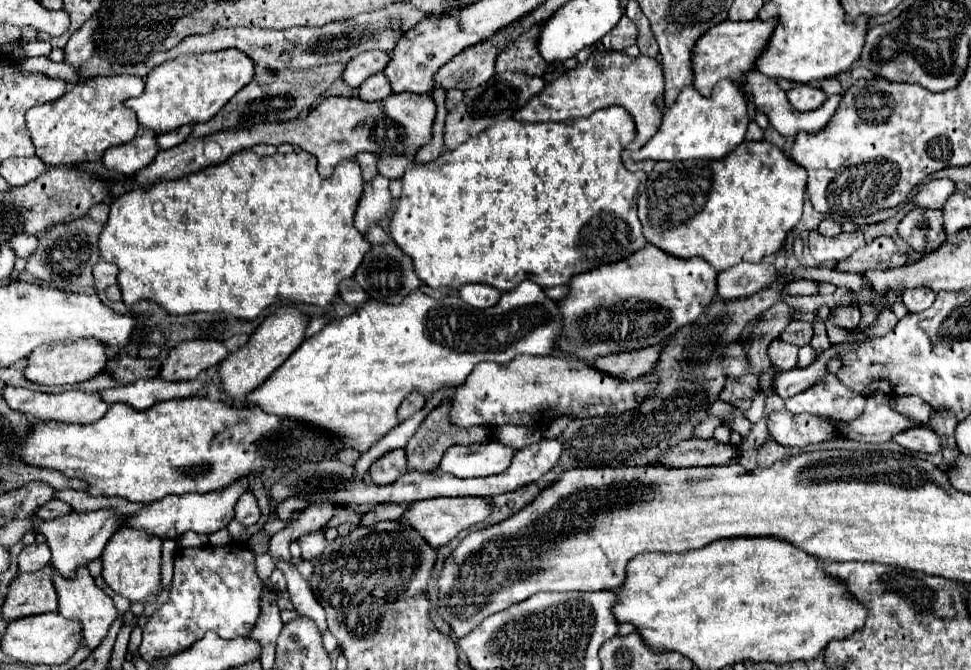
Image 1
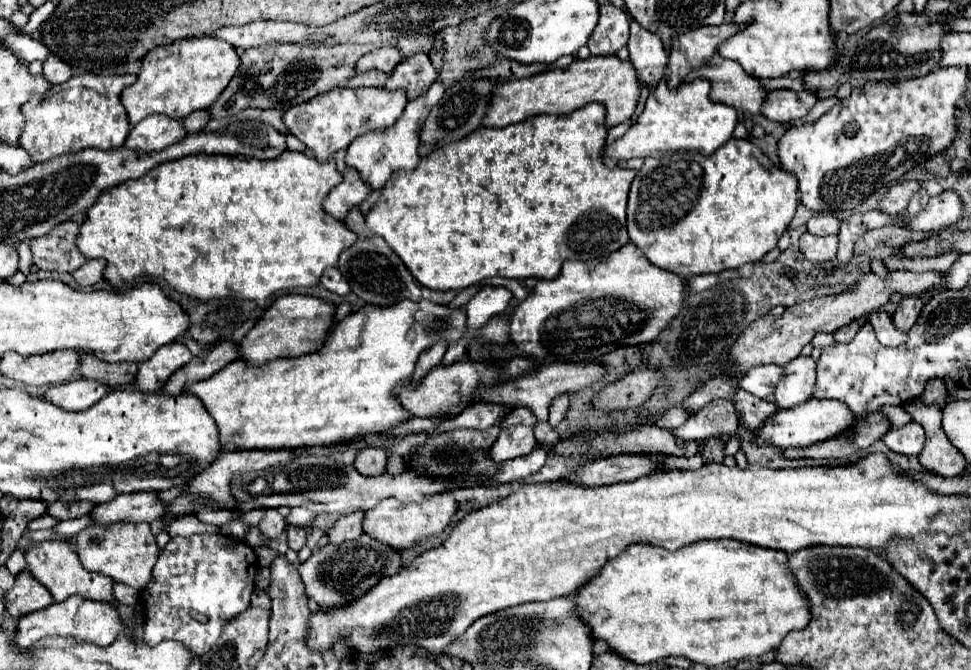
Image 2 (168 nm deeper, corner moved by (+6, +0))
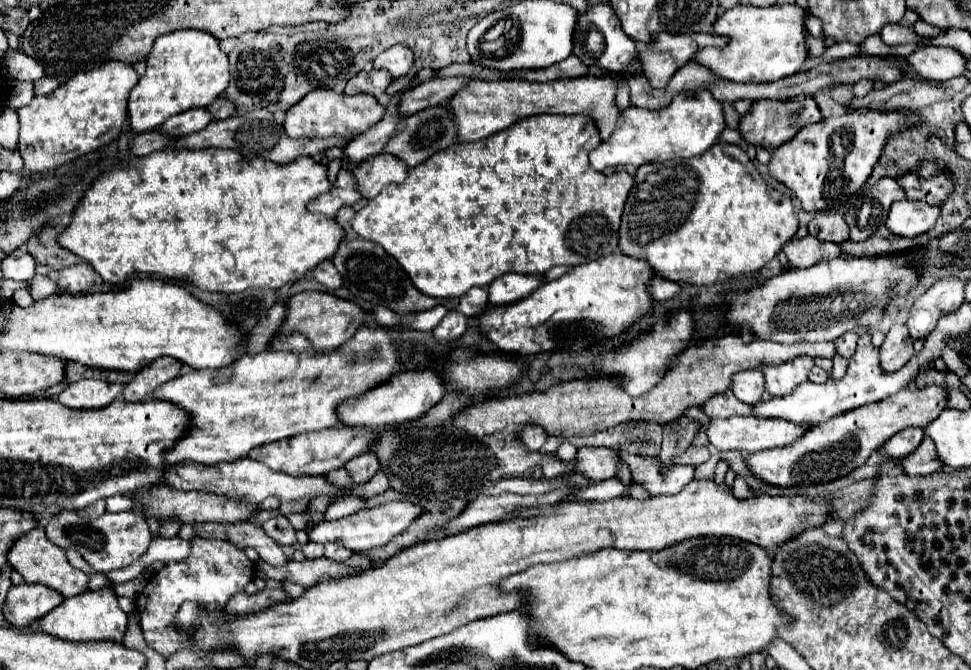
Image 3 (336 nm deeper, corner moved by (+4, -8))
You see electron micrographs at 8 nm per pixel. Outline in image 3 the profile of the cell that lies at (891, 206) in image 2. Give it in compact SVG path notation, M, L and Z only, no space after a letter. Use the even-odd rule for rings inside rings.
M880 178L868 192L882 206L884 212L888 212L888 208L892 206L894 200L902 200L904 198L904 190L896 184L894 178Z

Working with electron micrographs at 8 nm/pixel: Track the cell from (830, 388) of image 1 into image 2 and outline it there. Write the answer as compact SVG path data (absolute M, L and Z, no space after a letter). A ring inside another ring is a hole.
M798 356L786 368L786 380L774 390L778 408L792 408L814 396L816 362L810 356Z

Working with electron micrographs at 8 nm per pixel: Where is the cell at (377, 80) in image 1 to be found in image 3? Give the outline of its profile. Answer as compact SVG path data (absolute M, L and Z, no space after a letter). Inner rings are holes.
M360 72L356 76L352 76L346 84L346 94L356 94L356 92L366 92L366 94L374 94L374 88L372 88L372 80L370 80L370 74L366 72Z

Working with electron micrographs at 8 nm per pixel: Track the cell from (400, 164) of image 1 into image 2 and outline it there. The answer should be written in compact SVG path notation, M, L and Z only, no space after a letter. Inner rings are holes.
M436 80L430 90L422 96L418 96L418 100L412 100L404 114L398 118L398 122L382 132L372 132L366 134L358 140L354 140L354 144L348 146L348 154L346 154L346 162L348 166L356 168L362 176L362 180L366 180L366 184L370 184L372 188L382 188L386 184L386 180L396 172L396 170L412 170L416 168L416 164L420 162L418 156L418 146L420 146L420 130L428 118L428 112L442 100L446 88L440 80Z

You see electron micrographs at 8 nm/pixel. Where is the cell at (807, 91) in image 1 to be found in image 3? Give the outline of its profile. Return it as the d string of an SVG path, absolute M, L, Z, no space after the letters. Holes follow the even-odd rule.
M802 96L798 100L756 100L750 106L748 114L742 116L738 132L748 146L760 146L760 148L766 148L772 152L774 148L792 140L800 132L802 126L820 122L820 120L822 120L822 114L820 114L814 98L810 98L810 96Z

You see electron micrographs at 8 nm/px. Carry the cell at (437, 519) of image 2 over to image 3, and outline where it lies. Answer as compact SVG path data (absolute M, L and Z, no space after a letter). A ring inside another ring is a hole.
M388 502L382 506L374 506L374 508L354 512L350 516L344 516L338 520L322 520L322 522L314 524L312 530L308 530L308 540L320 542L320 544L338 542L352 552L364 552L364 550L382 546L388 540L392 540L394 536L402 534L420 514L422 514L422 508L412 504L412 502Z

